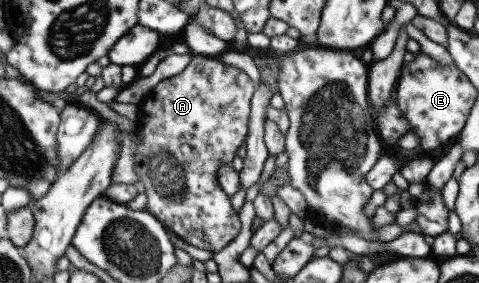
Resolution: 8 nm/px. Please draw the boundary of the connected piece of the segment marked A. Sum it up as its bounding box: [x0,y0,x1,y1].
[131,54,254,252]

